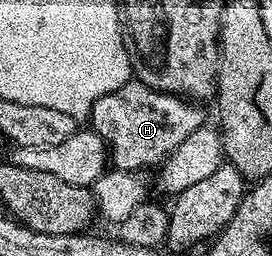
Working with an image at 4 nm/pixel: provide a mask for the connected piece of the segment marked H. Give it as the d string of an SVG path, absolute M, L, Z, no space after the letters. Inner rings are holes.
M131 80L123 84L115 92L95 100L91 115L91 128L105 141L108 157L112 165L118 170L135 170L138 172L148 171L148 166L160 167L161 163L169 157L187 136L191 136L197 129L206 125L207 118L200 110L196 101L182 98L179 94L164 94L161 90L151 88L142 82Z

